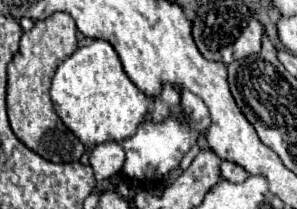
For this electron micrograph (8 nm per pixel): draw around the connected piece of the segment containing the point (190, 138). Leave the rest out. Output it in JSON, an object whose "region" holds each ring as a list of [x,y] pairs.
{"region":[[[178,88],[178,92],[180,92],[180,102],[182,102],[182,114],[168,114],[162,122],[144,120],[138,126],[136,134],[122,142],[124,152],[126,152],[122,172],[132,182],[154,184],[154,182],[162,180],[168,172],[176,170],[180,160],[184,158],[184,154],[198,142],[198,138],[210,126],[210,114],[208,114],[208,108],[204,106],[204,102],[188,90]]]}

